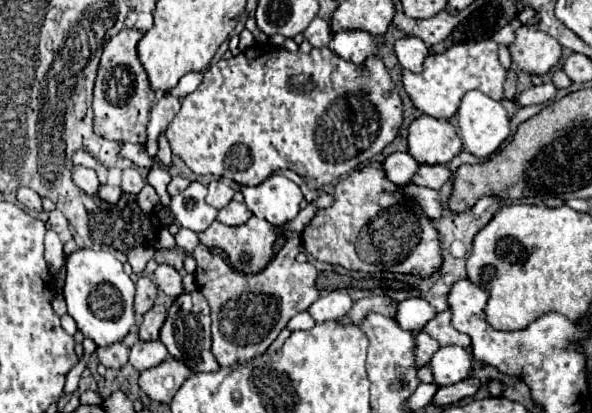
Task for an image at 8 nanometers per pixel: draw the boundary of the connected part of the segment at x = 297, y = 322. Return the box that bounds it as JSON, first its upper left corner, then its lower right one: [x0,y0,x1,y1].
[287,312,315,332]

